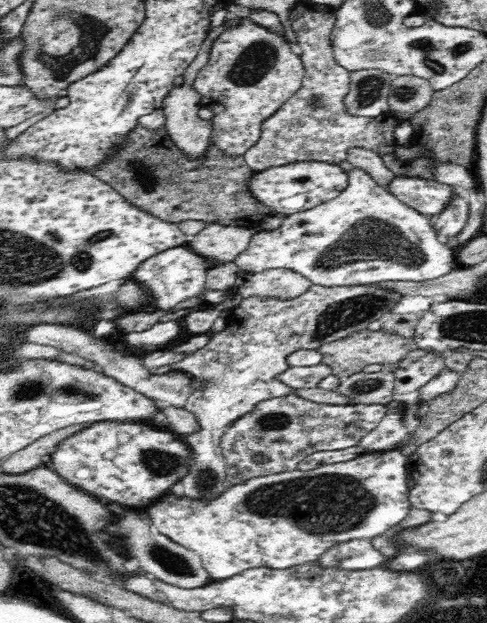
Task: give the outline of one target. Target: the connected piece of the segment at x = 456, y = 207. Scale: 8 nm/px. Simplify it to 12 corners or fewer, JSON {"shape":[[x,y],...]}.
{"shape":[[456,194],[433,226],[436,236],[457,236],[469,205]]}

